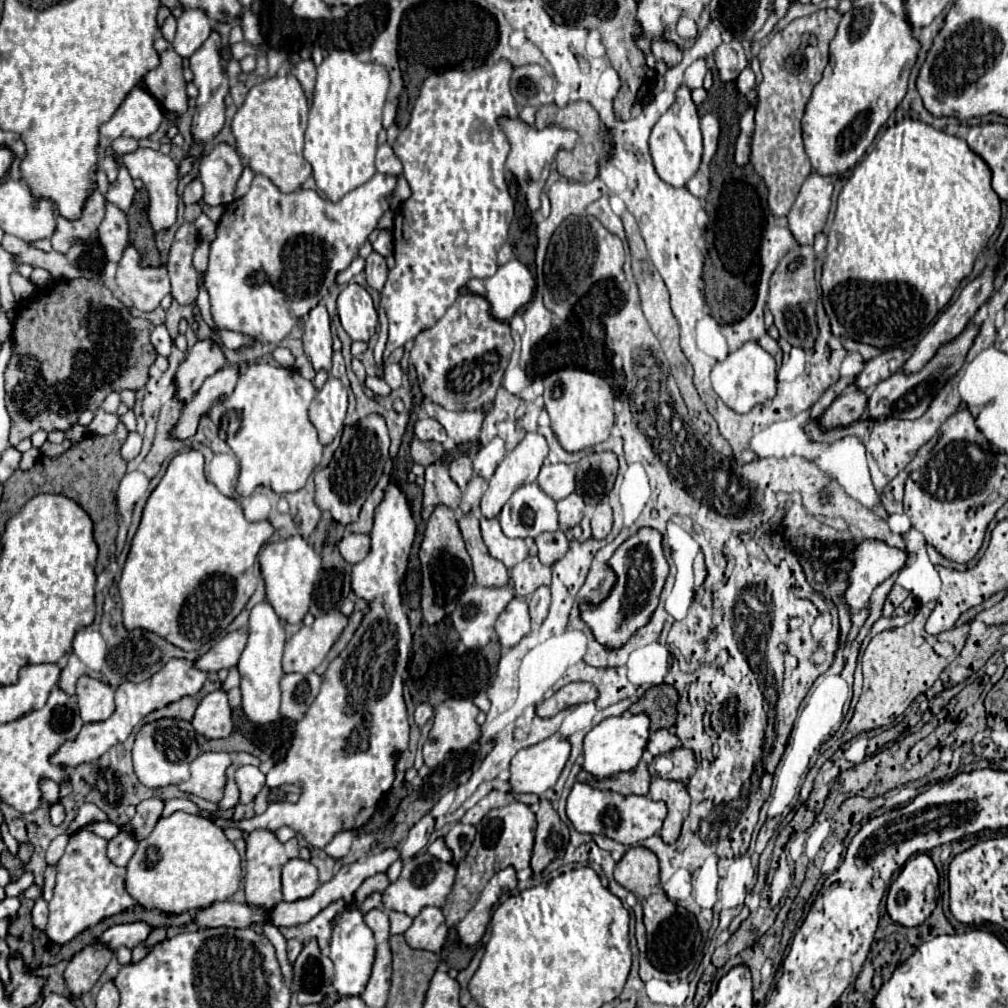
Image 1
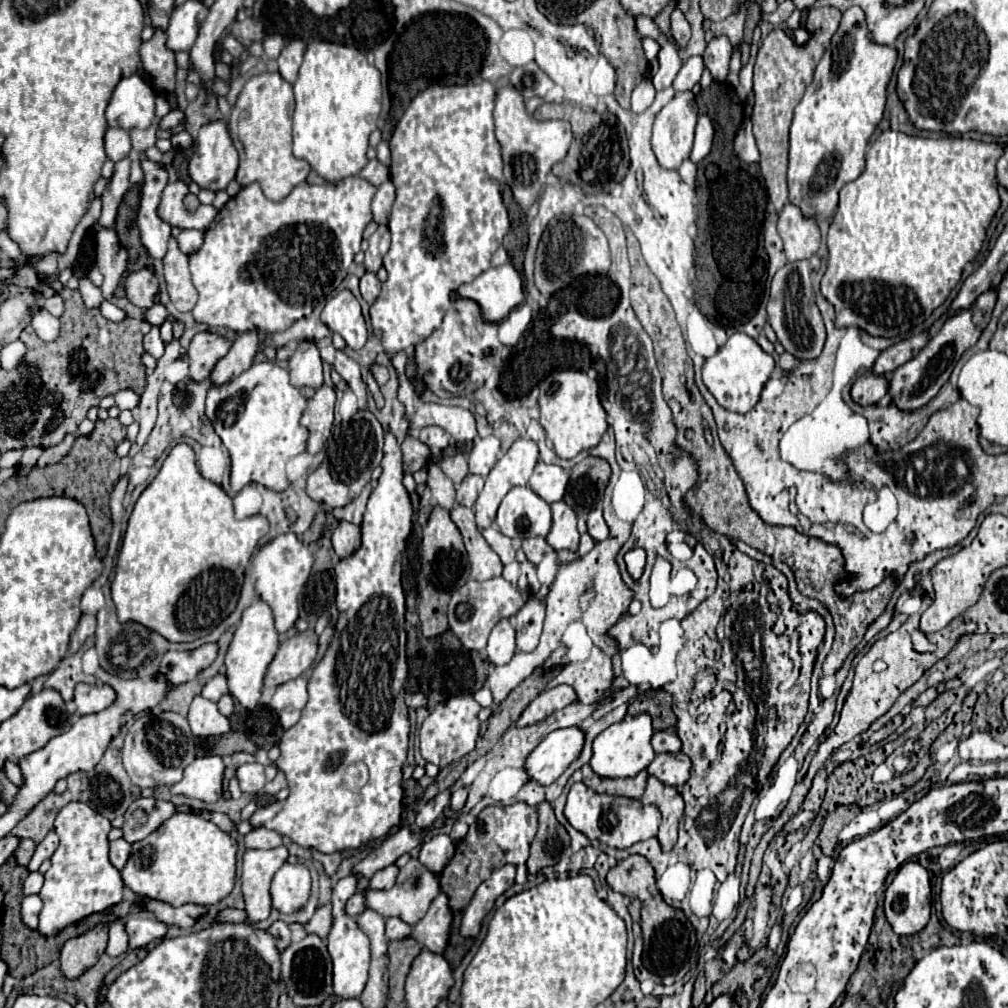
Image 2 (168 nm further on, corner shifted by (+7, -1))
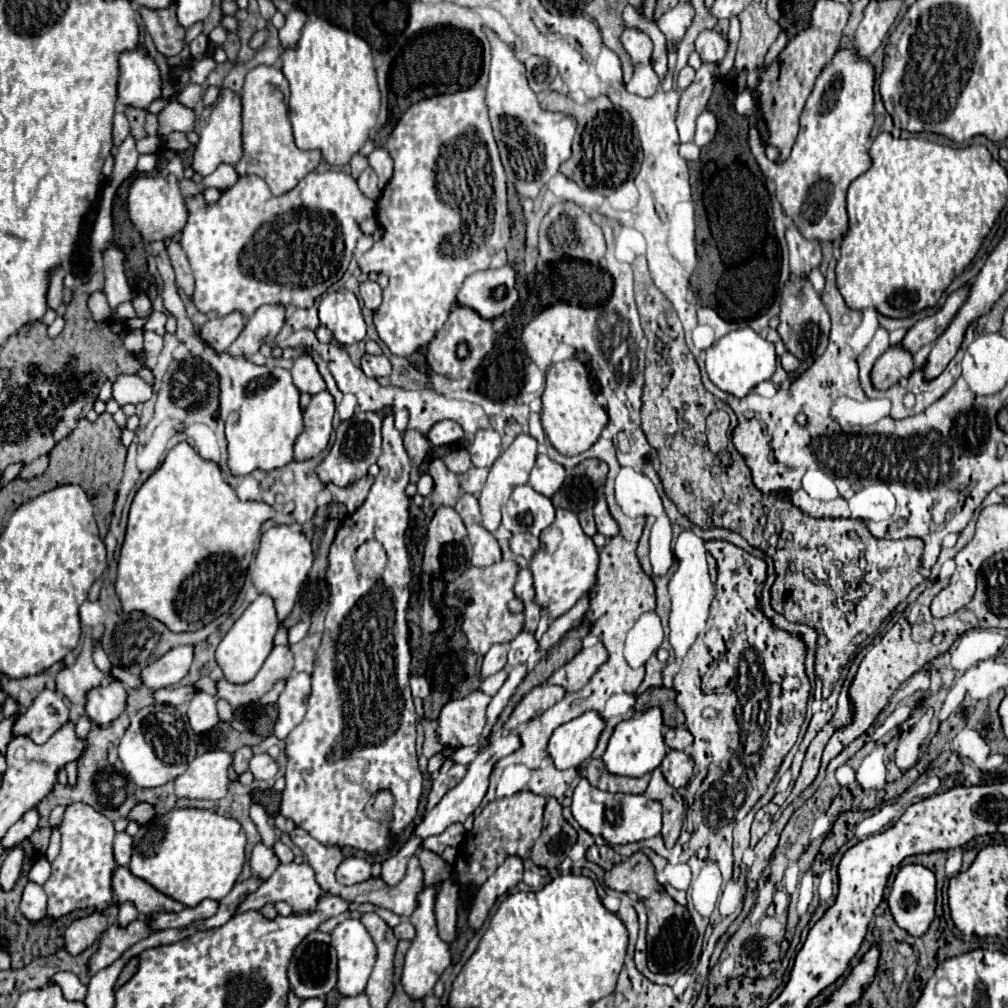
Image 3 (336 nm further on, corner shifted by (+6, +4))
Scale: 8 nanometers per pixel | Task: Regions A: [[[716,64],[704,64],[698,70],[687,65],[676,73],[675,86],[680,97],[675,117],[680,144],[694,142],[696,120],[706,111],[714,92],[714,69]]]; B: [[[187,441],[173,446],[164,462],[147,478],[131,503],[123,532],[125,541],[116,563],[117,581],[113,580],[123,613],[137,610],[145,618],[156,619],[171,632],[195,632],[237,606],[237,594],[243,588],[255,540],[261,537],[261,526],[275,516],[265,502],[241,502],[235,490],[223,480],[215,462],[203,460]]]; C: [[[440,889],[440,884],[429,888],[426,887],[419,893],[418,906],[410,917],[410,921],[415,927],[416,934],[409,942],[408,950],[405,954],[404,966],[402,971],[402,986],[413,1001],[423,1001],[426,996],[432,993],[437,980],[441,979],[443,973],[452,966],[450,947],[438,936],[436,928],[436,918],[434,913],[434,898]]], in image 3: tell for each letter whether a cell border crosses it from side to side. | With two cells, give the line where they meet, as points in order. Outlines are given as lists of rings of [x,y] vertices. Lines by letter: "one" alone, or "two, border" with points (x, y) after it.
A: two, border (696, 70), (691, 83), (679, 91)
B: one
C: one

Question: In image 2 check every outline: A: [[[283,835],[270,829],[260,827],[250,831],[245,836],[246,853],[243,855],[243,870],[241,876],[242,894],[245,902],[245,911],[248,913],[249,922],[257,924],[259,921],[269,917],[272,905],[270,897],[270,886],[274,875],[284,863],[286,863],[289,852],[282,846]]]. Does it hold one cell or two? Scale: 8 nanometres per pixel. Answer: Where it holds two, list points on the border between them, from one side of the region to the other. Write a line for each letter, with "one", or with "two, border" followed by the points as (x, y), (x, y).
A: two, border (281, 846), (267, 849), (247, 848)

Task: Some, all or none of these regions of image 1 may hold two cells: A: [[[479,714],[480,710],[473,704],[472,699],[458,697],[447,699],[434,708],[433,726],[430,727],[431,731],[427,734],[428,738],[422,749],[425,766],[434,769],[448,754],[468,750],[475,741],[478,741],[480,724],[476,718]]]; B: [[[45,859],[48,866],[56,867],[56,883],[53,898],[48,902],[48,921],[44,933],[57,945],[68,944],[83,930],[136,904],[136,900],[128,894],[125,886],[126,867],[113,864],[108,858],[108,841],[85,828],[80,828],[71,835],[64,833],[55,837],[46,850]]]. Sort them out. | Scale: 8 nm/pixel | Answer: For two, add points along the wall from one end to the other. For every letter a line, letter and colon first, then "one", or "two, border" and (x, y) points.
A: one
B: two, border (70, 835), (64, 852), (56, 861), (56, 866)

